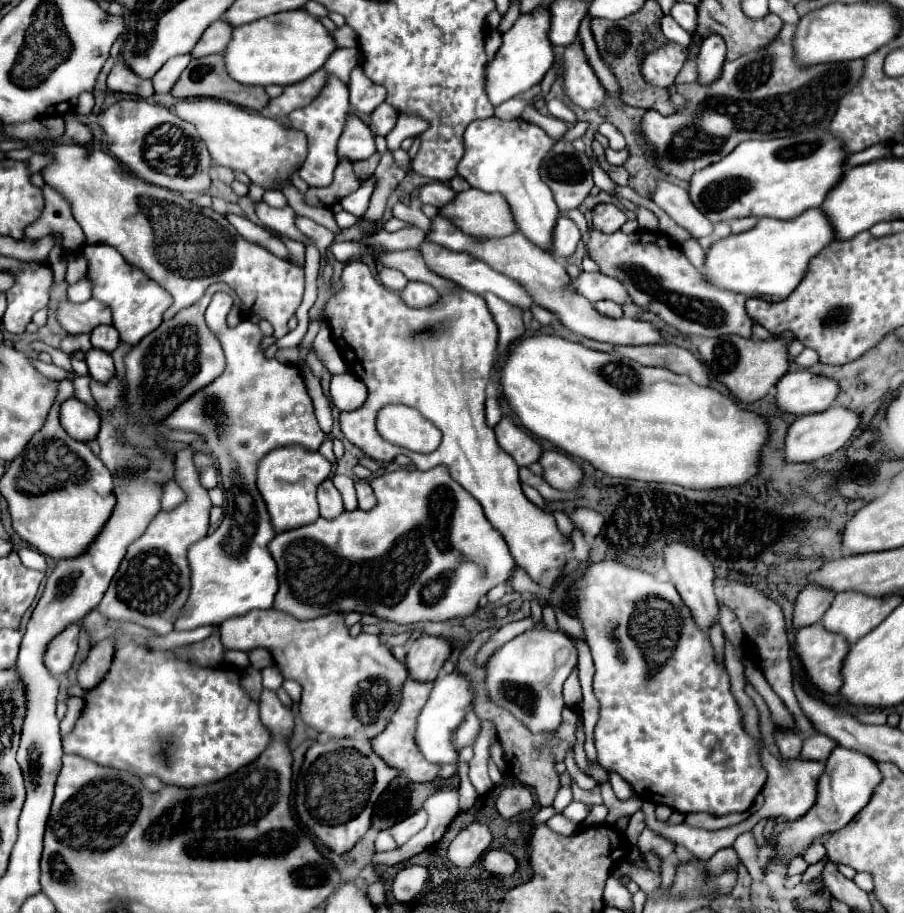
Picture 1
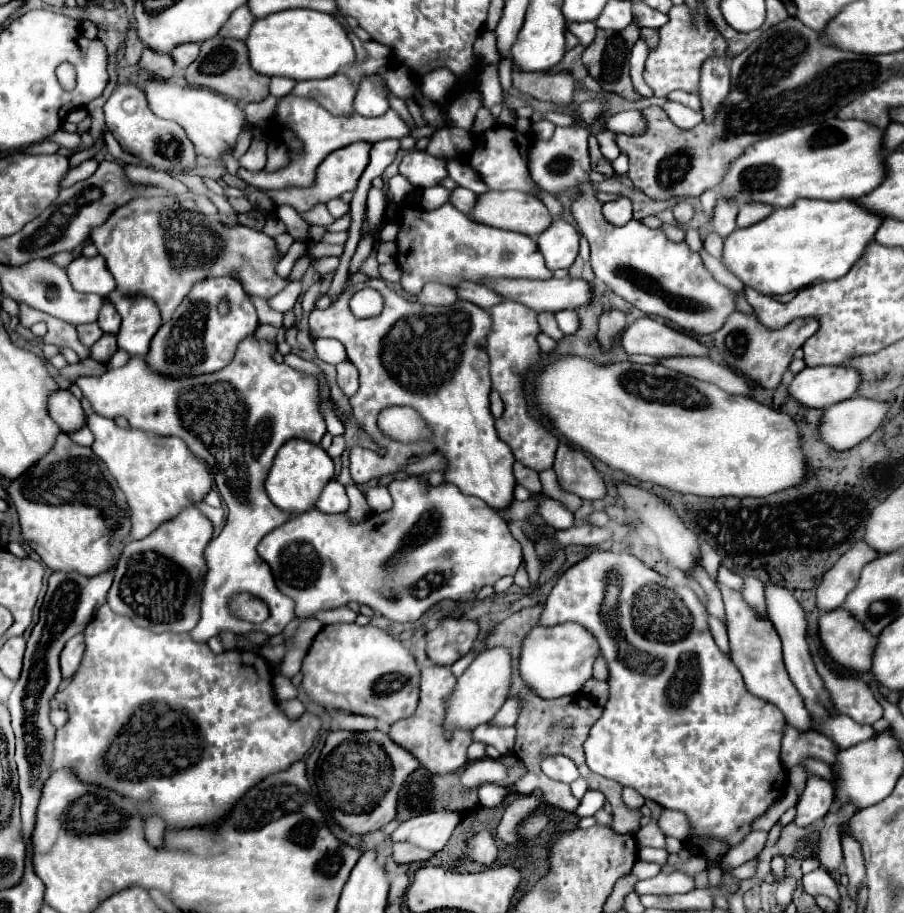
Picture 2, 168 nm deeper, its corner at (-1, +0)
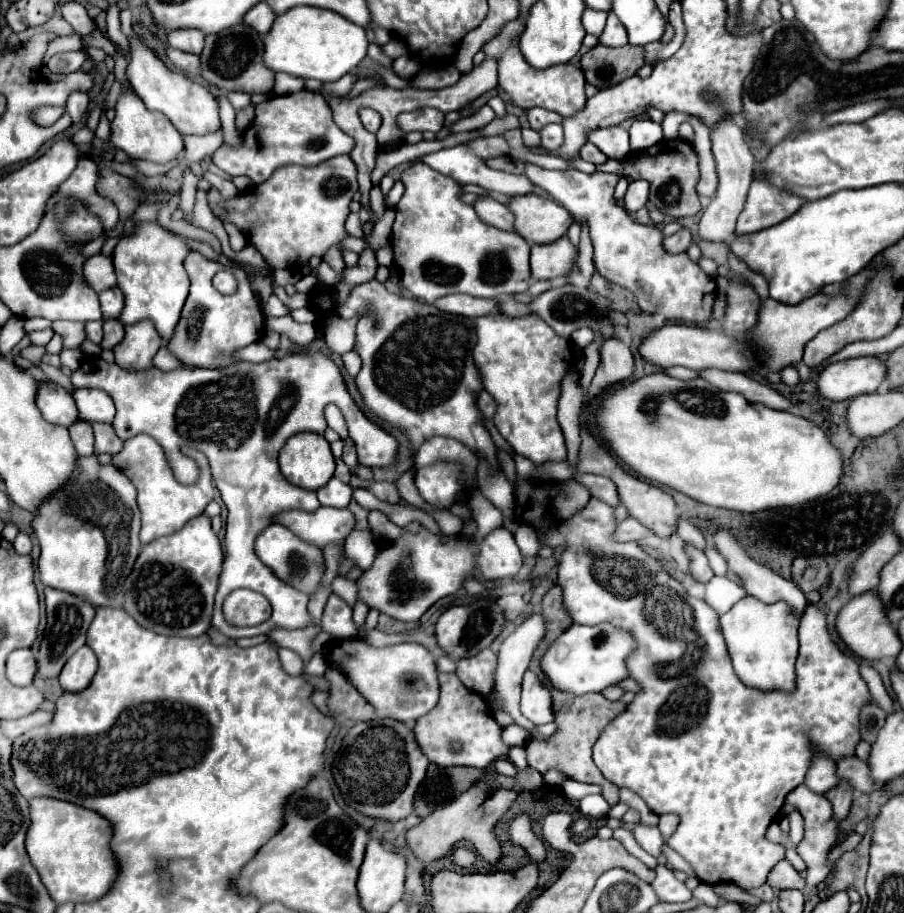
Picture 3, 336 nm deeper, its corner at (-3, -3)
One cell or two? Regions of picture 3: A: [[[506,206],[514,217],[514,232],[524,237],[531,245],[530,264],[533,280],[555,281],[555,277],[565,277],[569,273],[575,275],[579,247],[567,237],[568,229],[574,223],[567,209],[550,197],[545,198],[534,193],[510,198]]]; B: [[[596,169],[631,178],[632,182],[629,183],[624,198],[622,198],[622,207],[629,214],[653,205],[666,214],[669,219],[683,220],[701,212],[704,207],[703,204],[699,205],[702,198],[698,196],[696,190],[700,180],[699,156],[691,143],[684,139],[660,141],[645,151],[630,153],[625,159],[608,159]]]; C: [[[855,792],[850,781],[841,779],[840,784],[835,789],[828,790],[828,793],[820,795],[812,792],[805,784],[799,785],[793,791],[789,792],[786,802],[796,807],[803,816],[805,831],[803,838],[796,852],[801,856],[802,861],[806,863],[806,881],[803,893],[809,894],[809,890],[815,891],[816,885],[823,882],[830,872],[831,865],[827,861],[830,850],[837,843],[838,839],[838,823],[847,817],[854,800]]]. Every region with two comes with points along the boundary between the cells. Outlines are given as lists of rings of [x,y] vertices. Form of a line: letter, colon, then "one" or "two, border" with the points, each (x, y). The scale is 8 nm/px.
A: two, border (566, 236), (561, 236), (550, 242), (533, 243), (531, 245)
B: two, border (632, 180), (643, 179), (648, 183), (647, 201), (649, 204)
C: two, border (823, 796), (830, 802), (833, 817), (838, 822)

